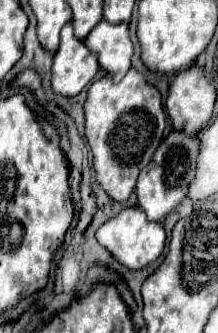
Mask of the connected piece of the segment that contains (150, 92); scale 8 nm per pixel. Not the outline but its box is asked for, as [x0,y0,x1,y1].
[84,67,166,201]

